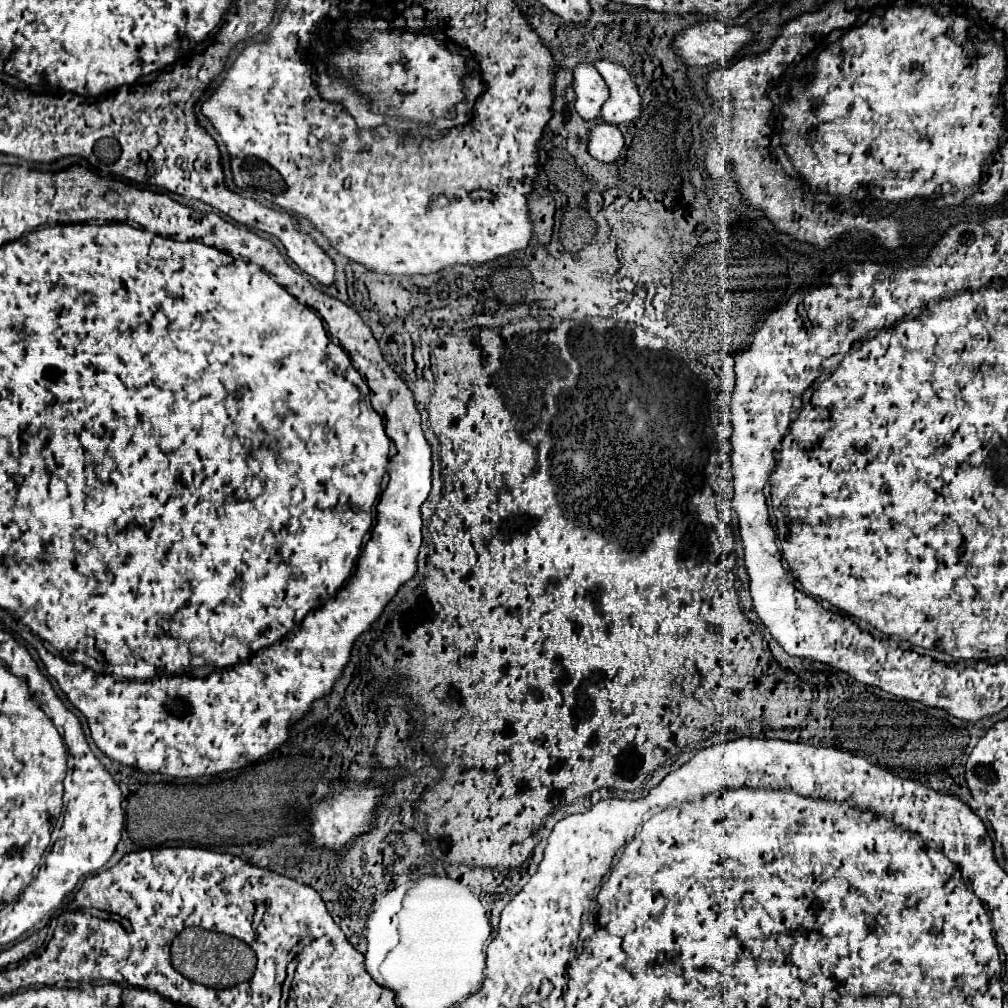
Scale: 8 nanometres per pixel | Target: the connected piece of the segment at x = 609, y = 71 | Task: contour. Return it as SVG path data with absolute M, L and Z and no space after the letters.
M598 60L596 70L610 88L610 100L602 106L602 120L608 124L630 124L642 112L642 98L624 66L610 60Z

